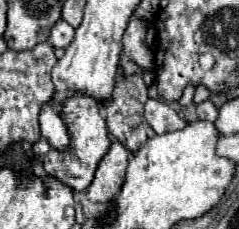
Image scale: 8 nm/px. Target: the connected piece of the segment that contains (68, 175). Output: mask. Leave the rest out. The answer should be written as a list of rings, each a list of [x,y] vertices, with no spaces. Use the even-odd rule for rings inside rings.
[[[81,94],[65,100],[63,120],[69,126],[69,132],[71,132],[69,150],[67,152],[51,150],[45,156],[45,172],[51,174],[51,176],[57,176],[61,182],[71,186],[75,192],[85,192],[89,188],[89,184],[93,182],[93,174],[97,170],[97,164],[101,162],[101,158],[107,154],[107,150],[111,146],[107,124],[101,118],[99,104],[93,98],[81,96]]]

